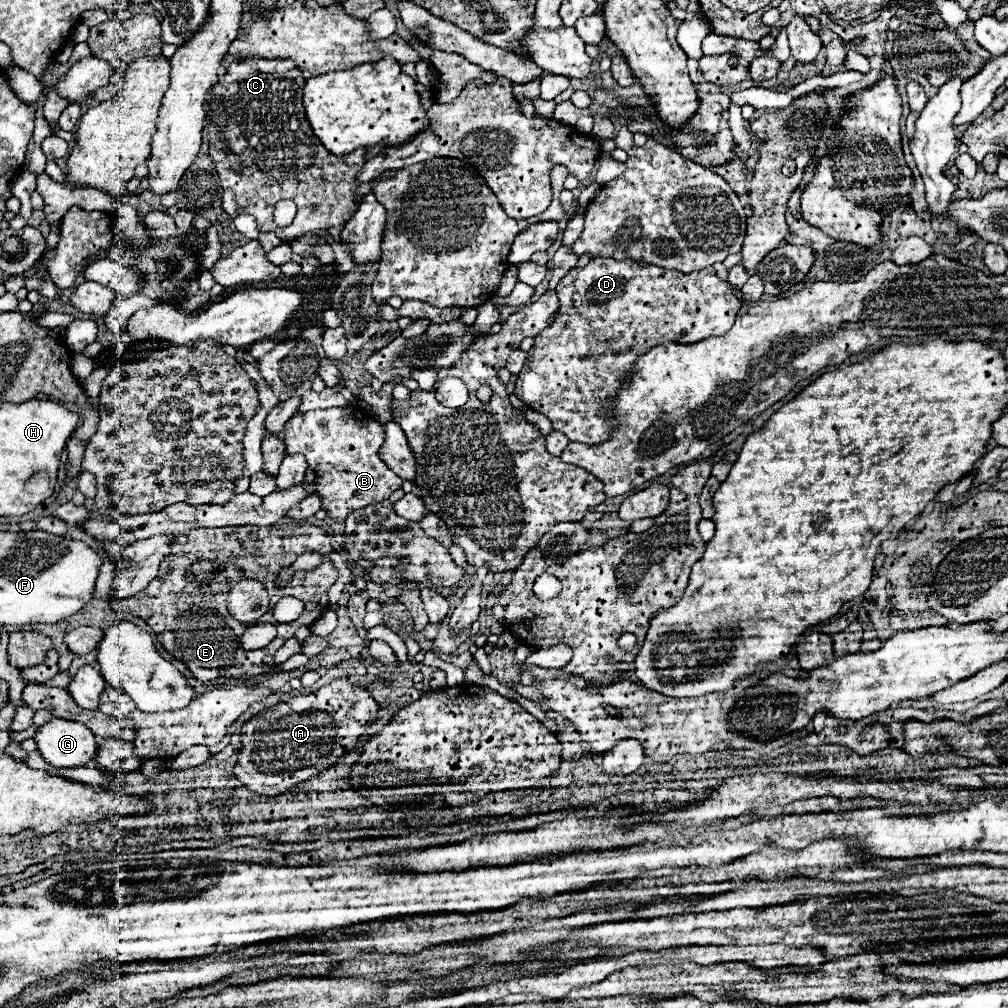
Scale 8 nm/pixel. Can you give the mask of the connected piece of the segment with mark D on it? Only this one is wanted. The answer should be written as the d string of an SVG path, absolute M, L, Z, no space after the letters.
M607 256L593 258L585 268L573 268L557 286L559 312L555 324L535 336L533 348L527 352L527 364L517 376L515 396L529 404L535 412L547 416L557 432L563 432L569 440L585 444L601 444L611 438L617 422L601 410L609 400L615 400L623 382L629 376L635 360L663 342L695 344L709 336L725 334L741 308L741 300L731 292L729 284L715 276L715 270L703 268L691 274L665 270L659 266L635 262L635 260L611 260Z

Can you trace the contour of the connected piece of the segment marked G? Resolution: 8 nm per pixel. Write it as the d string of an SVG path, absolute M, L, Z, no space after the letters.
M53 718L35 734L41 756L53 768L75 768L89 764L97 754L95 734L79 722Z

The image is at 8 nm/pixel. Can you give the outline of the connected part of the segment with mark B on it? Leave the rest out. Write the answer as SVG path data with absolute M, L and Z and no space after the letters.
M355 406L295 414L285 424L287 454L303 454L307 458L309 470L317 474L315 494L323 500L321 508L325 508L329 518L337 522L345 522L353 510L387 500L403 486L403 480L379 458L383 442L385 428Z

